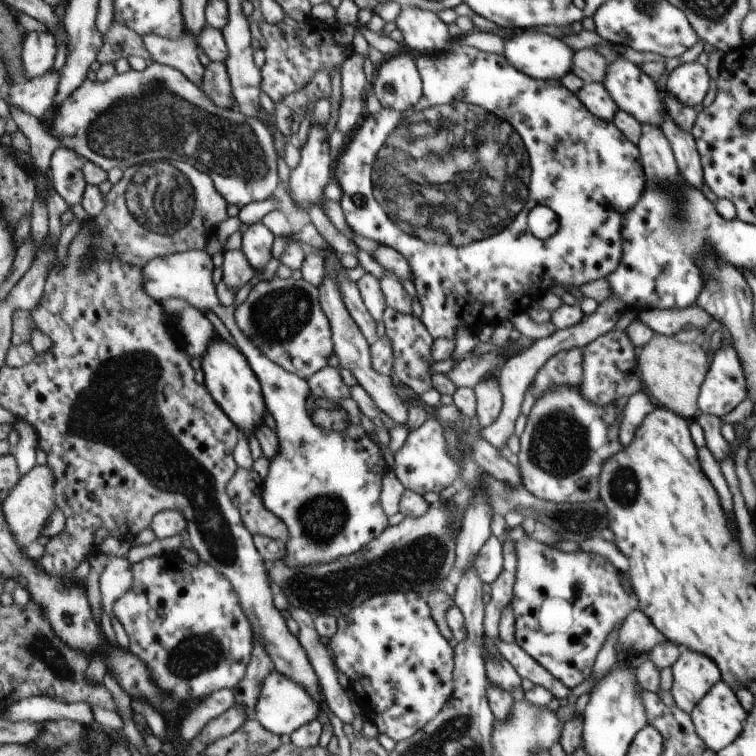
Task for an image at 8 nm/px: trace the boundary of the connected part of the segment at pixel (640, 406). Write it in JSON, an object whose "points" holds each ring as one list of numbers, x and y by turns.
{"points":[[638,390,636,394,630,396,625,406,624,417,620,424,619,440,622,446,628,446,628,442,632,440,634,430,638,430,638,422,642,424,642,420,647,414,654,412,657,405,650,399,650,396,643,390]]}

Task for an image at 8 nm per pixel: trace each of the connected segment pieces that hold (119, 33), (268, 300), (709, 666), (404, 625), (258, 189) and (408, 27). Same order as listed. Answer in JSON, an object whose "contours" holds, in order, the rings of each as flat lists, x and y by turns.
{"contours":[[[115,20,114,26,104,30,105,45,99,54,101,64,114,64,117,60,129,56,152,58,142,35,138,34,136,30,132,30,126,22]],[[274,277,255,282,246,300,234,312,236,324,249,335,252,344,272,362,289,373,309,379,326,366,332,354,327,313,320,308,320,292,303,277,295,280]],[[687,649,671,666,675,706,691,715,696,705,720,682,717,663,705,654]],[[402,590,376,594,348,614,340,616,337,632,327,643,338,670,347,676,349,694,361,708,364,717,375,724,380,733,398,742,414,737,451,700,455,656,448,641,440,634,422,594]],[[154,62,144,71,130,69,108,82,88,79,62,106,55,106,51,115,52,124,48,124,47,129,60,138,63,145,107,171,114,168,125,171,150,161,189,162,209,174,216,190,227,198,228,204,239,209,251,202,270,198,281,181,274,138,264,123,258,117,248,120,248,116,237,108,216,106,184,72,169,65]],[[416,6,401,8,394,26,402,32,402,45,414,54,432,56,444,51,451,38,448,24,435,12]]]}

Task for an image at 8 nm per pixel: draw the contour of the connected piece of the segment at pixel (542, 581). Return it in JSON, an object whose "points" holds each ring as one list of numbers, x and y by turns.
{"points":[[527,536,516,541,516,556,518,566,513,588,514,598,511,600,515,616,515,641,564,686,574,688,591,676,596,657,612,630,621,626,628,614,640,611,638,596,634,593,626,594,620,588,622,574,609,560,598,556,596,552,578,550,567,553,554,545]]}

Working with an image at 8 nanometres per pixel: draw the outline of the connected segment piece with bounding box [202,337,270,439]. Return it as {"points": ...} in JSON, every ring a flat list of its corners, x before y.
{"points":[[220,337,208,346,208,352,206,352,202,363,206,385,212,398,222,407,228,418,239,427,247,439,250,436,256,436,258,426,264,424,265,415,270,412,268,412,267,403,264,402,259,379,256,378,255,371,252,370,247,358,236,346,232,346]]}

